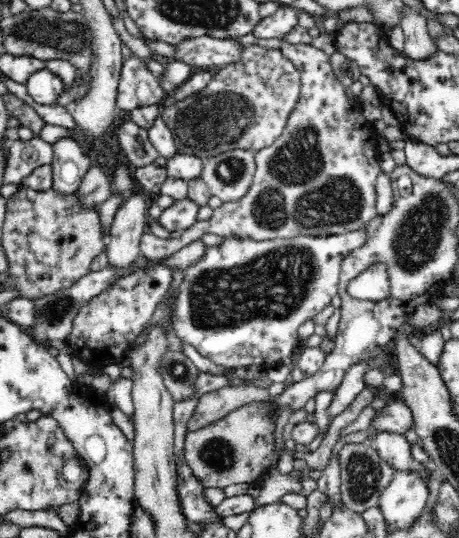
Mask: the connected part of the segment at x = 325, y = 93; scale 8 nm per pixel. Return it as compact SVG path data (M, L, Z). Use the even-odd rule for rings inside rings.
M284 42L280 50L301 73L301 94L282 135L272 145L255 153L257 168L248 193L238 201L223 203L214 209L210 219L195 222L189 229L182 231L177 239L160 239L152 233L144 233L139 244L141 256L149 261L170 259L179 249L200 240L206 232L220 235L223 239L232 237L255 241L300 236L328 237L364 230L378 217L376 179L381 173L381 155L377 149L379 137L373 125L360 121L361 115L353 112L342 83L336 80L329 55L314 46L288 42Z

